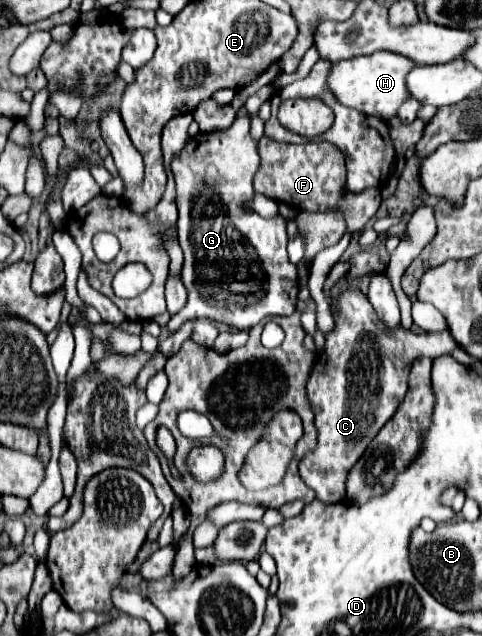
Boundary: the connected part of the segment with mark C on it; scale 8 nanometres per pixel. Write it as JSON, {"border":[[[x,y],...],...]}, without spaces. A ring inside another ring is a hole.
{"border":[[[356,289],[342,293],[336,303],[340,309],[340,315],[334,319],[336,327],[326,335],[326,349],[318,355],[306,385],[318,431],[318,445],[314,451],[306,453],[298,465],[302,481],[322,503],[338,503],[344,499],[344,483],[350,469],[384,423],[396,413],[400,399],[404,399],[404,391],[408,389],[408,363],[422,355],[450,355],[458,347],[450,331],[422,335],[402,327],[384,331],[372,305]],[[364,395],[366,411],[360,411]]]}

